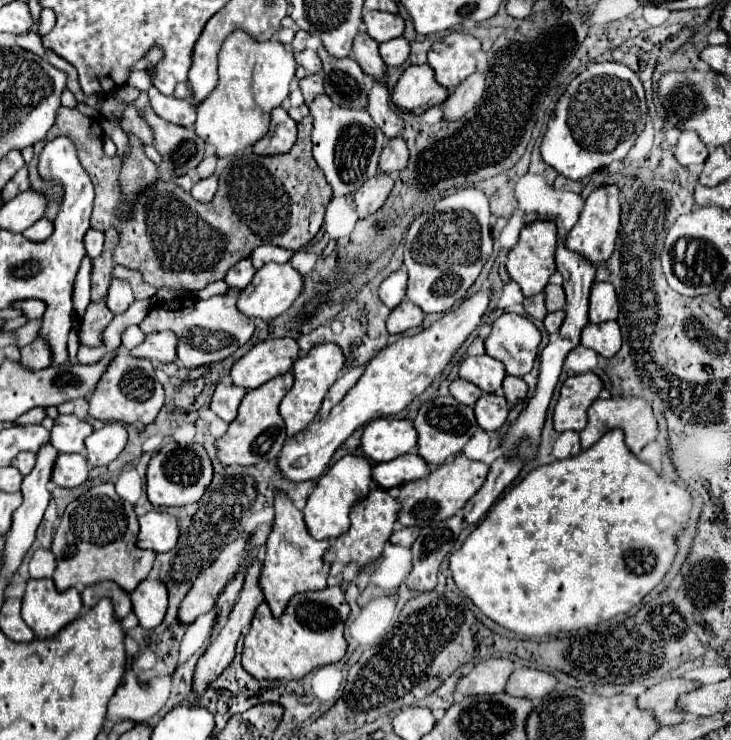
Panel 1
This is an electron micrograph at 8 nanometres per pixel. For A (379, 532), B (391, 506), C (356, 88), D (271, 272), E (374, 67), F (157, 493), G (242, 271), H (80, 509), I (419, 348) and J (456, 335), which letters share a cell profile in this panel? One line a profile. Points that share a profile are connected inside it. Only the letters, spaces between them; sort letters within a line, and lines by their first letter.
A B
C
D
E
F
G
H
I J

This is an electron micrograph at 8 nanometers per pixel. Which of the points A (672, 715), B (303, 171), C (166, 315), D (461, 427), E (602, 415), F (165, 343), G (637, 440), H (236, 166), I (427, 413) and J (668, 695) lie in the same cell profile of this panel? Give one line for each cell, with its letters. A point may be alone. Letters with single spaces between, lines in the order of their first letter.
A J
B H
C
D I
E G
F

